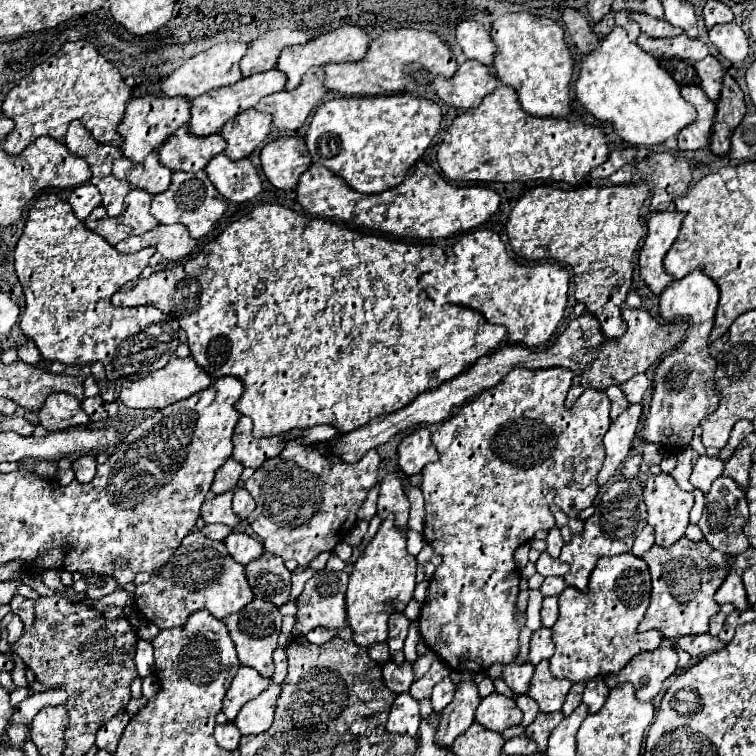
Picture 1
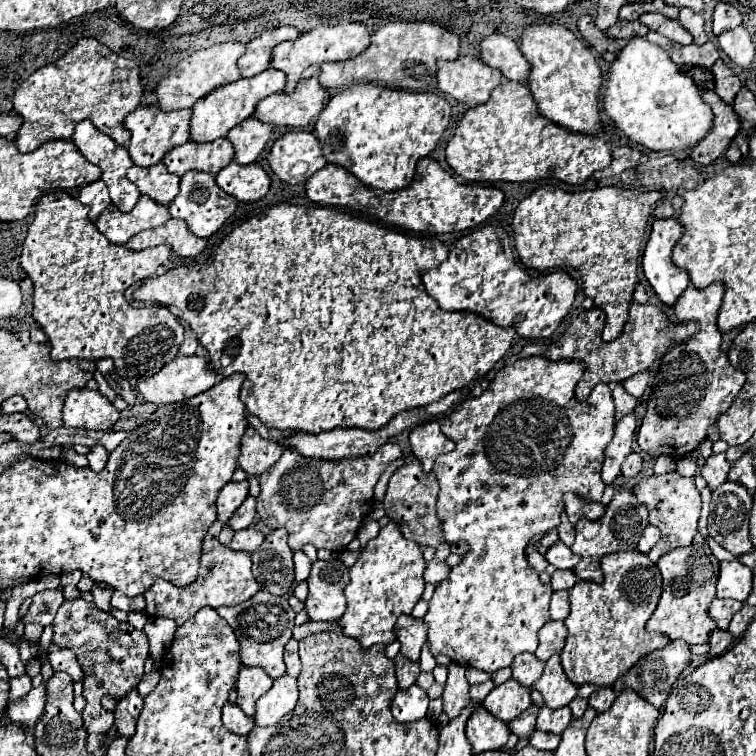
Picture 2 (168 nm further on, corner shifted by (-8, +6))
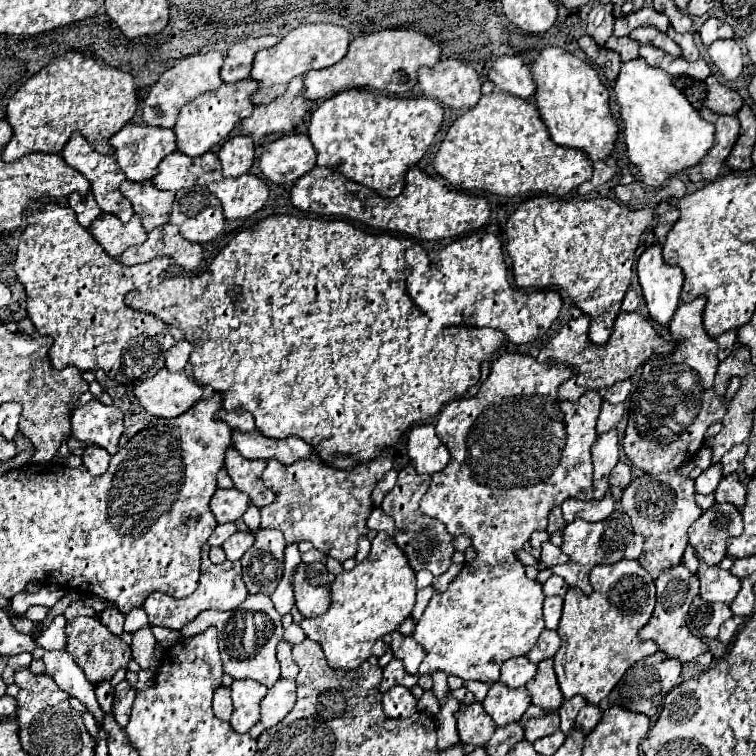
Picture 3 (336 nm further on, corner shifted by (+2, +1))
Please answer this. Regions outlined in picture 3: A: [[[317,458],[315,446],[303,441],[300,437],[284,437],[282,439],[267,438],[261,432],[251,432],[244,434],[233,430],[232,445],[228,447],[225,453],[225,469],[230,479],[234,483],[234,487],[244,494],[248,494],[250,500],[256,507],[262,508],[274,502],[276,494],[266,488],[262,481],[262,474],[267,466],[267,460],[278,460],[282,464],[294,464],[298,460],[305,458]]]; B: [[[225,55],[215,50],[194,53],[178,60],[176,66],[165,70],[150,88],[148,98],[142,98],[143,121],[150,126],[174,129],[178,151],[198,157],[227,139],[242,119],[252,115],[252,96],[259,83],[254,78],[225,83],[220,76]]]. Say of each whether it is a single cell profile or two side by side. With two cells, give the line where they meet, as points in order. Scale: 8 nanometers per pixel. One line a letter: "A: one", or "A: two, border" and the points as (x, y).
A: two, border (232, 444), (244, 457), (248, 459), (261, 458), (266, 461)
B: two, border (224, 83), (216, 89), (201, 93), (189, 101), (177, 113), (173, 128)

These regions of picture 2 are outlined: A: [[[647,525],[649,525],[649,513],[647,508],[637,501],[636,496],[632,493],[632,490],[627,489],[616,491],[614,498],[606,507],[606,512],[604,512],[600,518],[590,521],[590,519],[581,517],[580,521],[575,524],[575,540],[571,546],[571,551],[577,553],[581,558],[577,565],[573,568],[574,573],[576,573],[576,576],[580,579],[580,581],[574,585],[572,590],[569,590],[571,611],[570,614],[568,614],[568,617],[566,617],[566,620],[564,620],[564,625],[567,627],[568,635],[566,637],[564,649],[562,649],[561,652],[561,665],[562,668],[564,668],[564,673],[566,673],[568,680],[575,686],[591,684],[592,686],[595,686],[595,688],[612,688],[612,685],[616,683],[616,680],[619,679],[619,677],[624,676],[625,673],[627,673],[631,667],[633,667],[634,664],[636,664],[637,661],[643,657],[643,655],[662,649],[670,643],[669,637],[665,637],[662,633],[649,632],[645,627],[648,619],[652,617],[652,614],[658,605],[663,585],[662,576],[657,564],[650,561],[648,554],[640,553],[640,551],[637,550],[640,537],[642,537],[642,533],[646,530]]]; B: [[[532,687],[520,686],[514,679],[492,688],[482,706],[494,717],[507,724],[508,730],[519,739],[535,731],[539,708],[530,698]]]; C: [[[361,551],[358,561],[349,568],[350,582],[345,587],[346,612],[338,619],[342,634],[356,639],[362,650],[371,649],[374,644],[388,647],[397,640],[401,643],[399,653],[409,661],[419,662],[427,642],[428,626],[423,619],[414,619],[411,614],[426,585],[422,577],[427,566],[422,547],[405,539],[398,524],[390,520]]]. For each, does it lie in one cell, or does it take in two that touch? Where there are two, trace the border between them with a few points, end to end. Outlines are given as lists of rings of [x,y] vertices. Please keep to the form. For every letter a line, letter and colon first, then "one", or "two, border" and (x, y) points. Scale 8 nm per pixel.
A: two, border (636, 550), (605, 554), (599, 561), (599, 567), (603, 576), (601, 583), (580, 580)
B: two, border (533, 704), (520, 714), (507, 724)
C: two, border (410, 615), (403, 614), (393, 624), (393, 633), (397, 639)

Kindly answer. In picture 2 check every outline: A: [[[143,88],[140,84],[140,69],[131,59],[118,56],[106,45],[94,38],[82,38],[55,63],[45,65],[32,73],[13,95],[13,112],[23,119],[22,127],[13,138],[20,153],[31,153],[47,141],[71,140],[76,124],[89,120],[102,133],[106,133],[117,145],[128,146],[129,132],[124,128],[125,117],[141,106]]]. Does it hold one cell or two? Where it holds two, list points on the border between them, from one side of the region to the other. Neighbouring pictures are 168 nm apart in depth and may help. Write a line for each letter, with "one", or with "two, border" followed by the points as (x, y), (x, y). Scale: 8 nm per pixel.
A: one

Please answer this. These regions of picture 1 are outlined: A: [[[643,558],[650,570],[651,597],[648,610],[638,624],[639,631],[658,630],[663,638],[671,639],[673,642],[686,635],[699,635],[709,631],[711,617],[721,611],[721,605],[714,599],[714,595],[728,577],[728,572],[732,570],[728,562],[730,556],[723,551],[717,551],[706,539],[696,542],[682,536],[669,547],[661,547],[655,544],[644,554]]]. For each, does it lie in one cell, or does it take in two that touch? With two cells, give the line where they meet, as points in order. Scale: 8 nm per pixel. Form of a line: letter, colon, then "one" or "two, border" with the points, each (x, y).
A: one

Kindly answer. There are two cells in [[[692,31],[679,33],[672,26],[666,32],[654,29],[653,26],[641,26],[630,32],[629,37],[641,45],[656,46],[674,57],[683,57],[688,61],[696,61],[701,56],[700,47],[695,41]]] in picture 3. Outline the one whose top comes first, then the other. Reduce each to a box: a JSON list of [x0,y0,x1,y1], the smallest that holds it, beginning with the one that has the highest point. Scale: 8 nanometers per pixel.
[[629,26,683,57],[666,26,700,61]]

